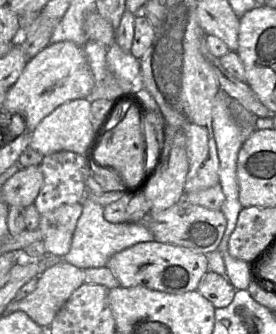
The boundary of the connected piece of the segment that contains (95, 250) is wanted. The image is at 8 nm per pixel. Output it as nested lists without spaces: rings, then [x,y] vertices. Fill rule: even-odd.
[[[86,195],[81,204],[82,213],[76,224],[70,250],[62,258],[64,261],[82,270],[104,267],[107,265],[111,256],[117,252],[137,243],[155,241],[154,235],[141,223],[110,223],[106,221],[103,217],[104,207],[88,198]]]

